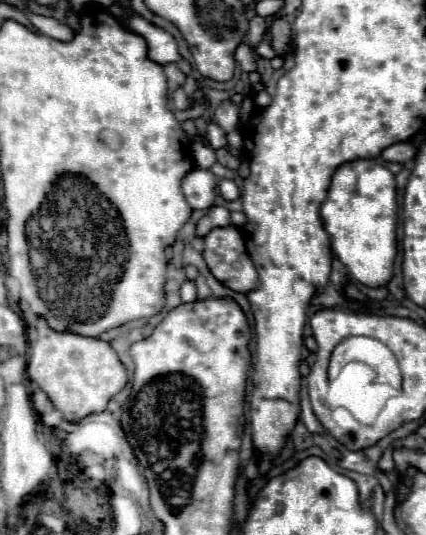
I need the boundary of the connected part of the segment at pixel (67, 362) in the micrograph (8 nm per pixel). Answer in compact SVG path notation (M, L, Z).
M43 317L37 319L37 341L29 347L27 371L29 379L49 395L53 405L71 423L105 411L109 399L127 385L127 369L107 341L75 335L71 331L57 333Z

